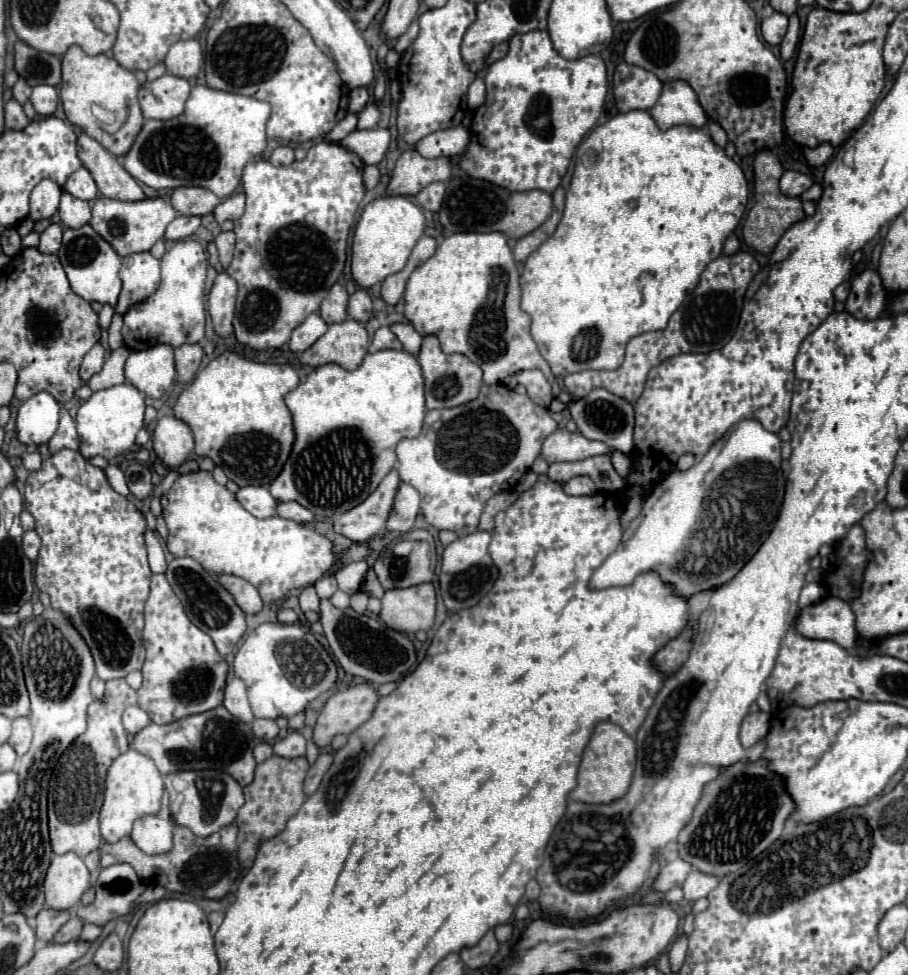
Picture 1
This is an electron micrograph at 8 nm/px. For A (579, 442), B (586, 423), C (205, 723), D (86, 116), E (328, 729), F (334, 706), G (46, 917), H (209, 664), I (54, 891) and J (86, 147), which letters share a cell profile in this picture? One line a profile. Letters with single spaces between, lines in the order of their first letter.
A
B
C
D
E F
G
H
I
J

